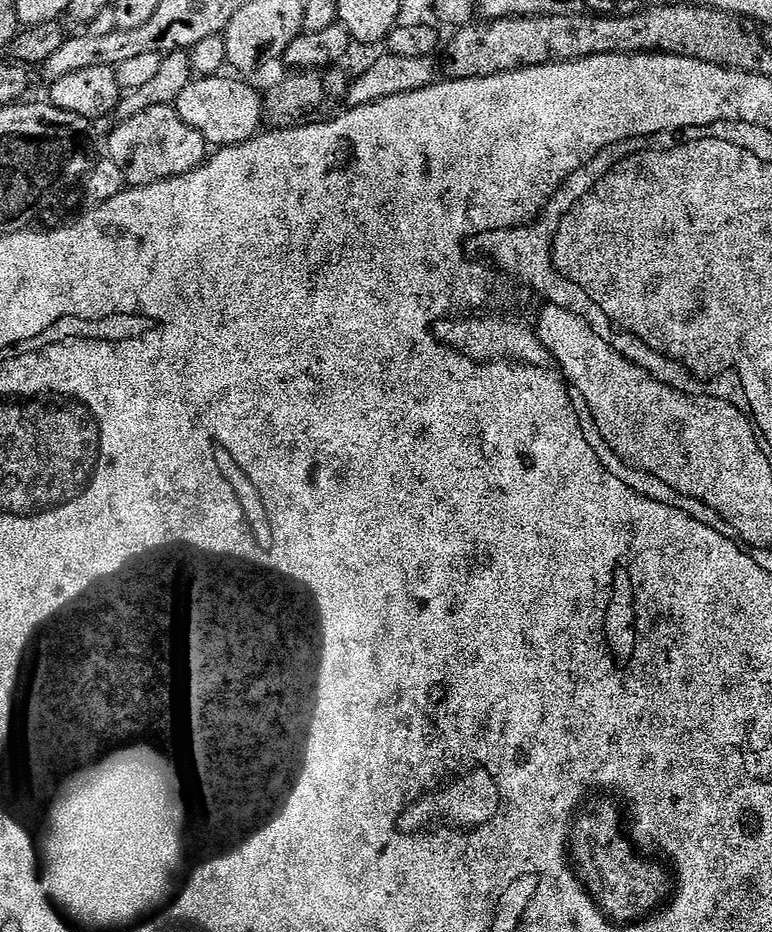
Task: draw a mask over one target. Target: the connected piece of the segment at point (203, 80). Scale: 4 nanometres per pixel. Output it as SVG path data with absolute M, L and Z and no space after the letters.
M217 74L212 76L201 76L199 78L193 78L191 82L186 86L186 90L182 90L182 94L178 94L176 103L174 105L176 113L182 118L182 122L186 122L186 126L190 126L194 130L198 130L198 134L202 134L202 138L205 142L212 146L219 146L220 148L231 148L233 144L241 144L247 140L251 140L253 136L257 135L262 128L262 96L261 93L256 93L250 85L247 84L247 79L236 78L240 80L231 80L230 77L224 76L225 74Z

